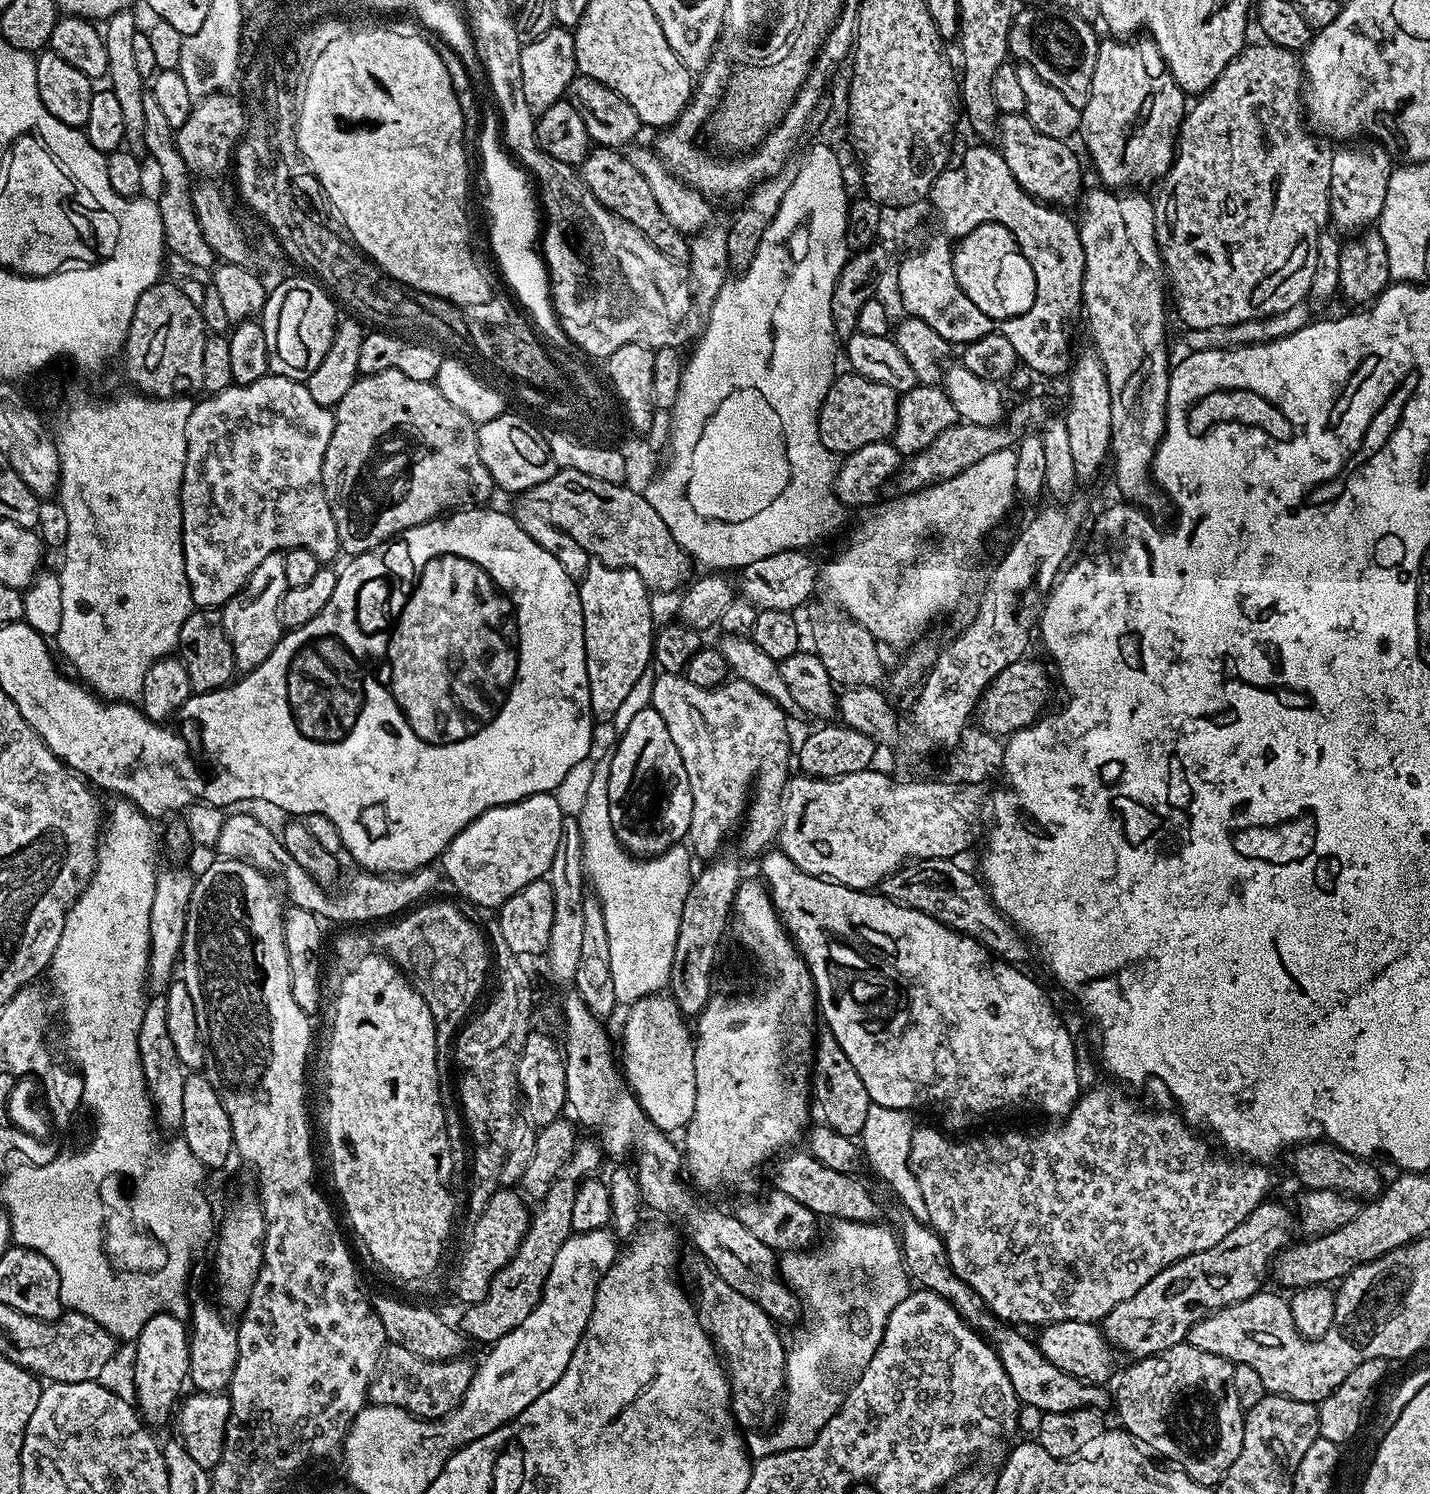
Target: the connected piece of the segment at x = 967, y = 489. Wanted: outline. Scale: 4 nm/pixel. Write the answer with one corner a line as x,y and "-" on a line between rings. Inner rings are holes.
1003,448
994,454
988,454
982,458
982,462
976,462
962,474
958,474
949,480
942,480
938,484
931,484
929,488
923,488
918,492
905,495
905,500
894,508
888,508
885,512
880,512
877,516
872,516
865,522
864,528
856,532
856,537
822,568
822,588
828,591
828,596
833,600
835,607
839,611
846,613
851,620
857,620
870,634
875,636
881,645
889,644
892,648
904,648
908,650
913,647
923,637
924,631
931,626
932,620
939,616
944,616
947,612
952,612
960,604
960,599
964,596
964,591
968,588
968,579
972,576
972,567
976,564
976,559
980,556
980,551
984,548
984,539
995,530
1000,524
1000,519
1012,508
1012,500
1017,499
1016,494
1016,454
1012,448

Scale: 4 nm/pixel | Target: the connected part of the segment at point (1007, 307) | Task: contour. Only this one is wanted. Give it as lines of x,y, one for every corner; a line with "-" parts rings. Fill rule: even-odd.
980,224
966,236
970,240
984,240
984,248
976,248
976,252
968,252
968,242
961,239
958,249
953,251
952,265
955,280
959,288
994,322
1010,322
1027,315
1036,301
1037,280
1033,267
1021,252
1011,231
1001,228
999,224

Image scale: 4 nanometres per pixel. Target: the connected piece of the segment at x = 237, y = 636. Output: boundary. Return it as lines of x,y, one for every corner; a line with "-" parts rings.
277,554
266,558
266,562
262,562
262,566
254,570
254,574
250,574
240,593
223,604
222,619
226,638
232,647
236,667
241,673
247,674
262,662
266,662
274,646
278,646
282,635
280,607
288,589
286,573
282,566
282,555

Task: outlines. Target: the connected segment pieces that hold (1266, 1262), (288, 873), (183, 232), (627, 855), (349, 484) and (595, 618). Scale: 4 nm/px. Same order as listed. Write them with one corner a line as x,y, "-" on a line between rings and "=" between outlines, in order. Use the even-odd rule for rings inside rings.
1265,1202
1249,1214
1242,1223
1234,1226
1218,1246
1210,1246
1210,1250
1202,1250
1198,1254
1190,1254
1154,1274
1134,1298
1126,1298
1110,1310
1102,1321
1104,1336
1116,1349
1117,1353
1124,1352
1128,1358
1140,1358
1145,1356
1156,1356
1160,1352
1170,1350
1170,1346
1178,1346
1185,1343
1188,1332
1199,1320
1207,1316
1209,1312
1217,1312
1220,1308
1225,1308
1231,1304
1242,1302
1250,1298
1256,1292
1261,1291
1264,1275
1267,1277
1270,1272
1270,1265
1275,1260
1279,1252
1284,1251
1293,1243
1292,1231
1295,1233
1298,1228
1298,1220
1294,1215
1293,1209
1284,1204
1272,1204
=
236,812
233,816
232,813
225,815
222,834
218,834
214,851
217,857
225,860
245,860
269,877
281,876
288,887
286,900
291,907
310,910
325,921
337,920
340,924
352,924
348,926
364,926
367,925
364,924
367,920
384,922
389,918
399,917
405,910
423,901
427,897
424,895
436,884
436,876
431,872
433,869
428,866
418,868
411,874
373,874
367,870
360,870
341,896
331,896
328,893
331,891
314,882
310,874
306,874
306,870
302,870
302,866
298,866
298,862
294,862
294,858
286,854
286,846
279,835
275,831
272,833
262,821
255,820
248,812
=
146,90
142,96
143,110
143,142
145,153
149,153
154,160
160,178
162,180
162,192
156,198
159,206
159,218
161,226
161,239
165,249
171,254
174,253
186,263
202,268
206,271
215,267
218,258
213,250
202,237
201,226
198,225
197,215
194,214
192,202
192,174
182,160
177,150
175,131
159,109
151,91
=
602,762
592,772
592,777
588,780
588,785
584,788
584,801
580,804
578,811
580,822
580,834
584,843
584,871
587,879
590,881
590,888
594,891
595,899
600,902
600,909
606,920
606,942
610,948
610,978
614,982
614,998
617,1005
630,1006
636,1000
643,996
650,996
659,993
661,990
668,988
668,979
670,978
670,966
674,962
674,942
678,942
678,918
682,918
682,902
686,902
686,890
690,890
692,878
694,875
694,857
683,843
678,843
673,848
667,848
660,856
649,856
647,858
637,858
632,853
625,851
618,842
614,834
614,828
610,826
610,798
608,797
608,764
=
382,370
373,376
360,376
346,390
342,402
338,402
334,409
336,425
334,434
330,434
330,446
326,446
326,458
322,462
322,486
326,494
326,502
330,502
330,514
334,514
334,526
338,526
338,542
340,543
341,553
349,557
360,556
364,552
369,552
372,548
379,548
388,543
389,540
397,537
400,533
410,530
419,524
427,524
453,510
463,510
473,506
484,506
489,502
494,485
490,470
482,462
478,454
478,438
476,437
477,425
473,424
462,410
450,406
446,398
436,389
432,382
414,382
414,378
406,378
402,370
=
595,562
589,563
586,574
578,582
578,603
582,606
582,618
584,619
584,649
586,650
586,674
588,675
588,685
590,686
590,706
593,717
616,716
620,712
620,707
632,696
632,691
636,688
636,683
644,676
648,664
653,663
652,646
654,643
654,627
652,628
652,616
654,617
654,600
650,595
650,589
644,585
642,578
634,570
629,568
610,568
605,564

